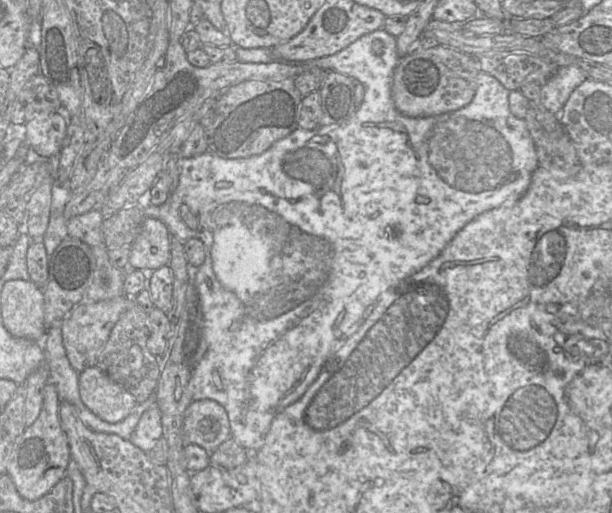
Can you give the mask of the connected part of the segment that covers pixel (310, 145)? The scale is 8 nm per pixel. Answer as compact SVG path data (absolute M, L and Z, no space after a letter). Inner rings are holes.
M381 28L359 37L333 55L309 61L309 68L339 72L364 85L363 102L349 121L319 126L313 130L299 126L263 153L247 158L226 159L209 150L196 157L180 156L180 178L170 198L160 206L145 202L142 208L145 217L161 220L169 229L171 236L182 242L199 239L207 249L204 263L198 269L194 269L193 283L199 295L207 327L208 349L194 370L189 391L193 401L210 399L224 407L229 418L231 438L249 452L256 452L262 447L274 418L302 397L317 378L325 361L353 334L381 294L427 266L474 218L489 210L518 201L526 193L532 174L539 166L535 144L525 120L516 118L510 112L510 91L495 77L485 72L481 71L478 74L476 93L472 101L463 108L426 117L408 117L401 114L394 105L391 92L394 72L400 61L396 47L397 38ZM377 40L384 44L381 55L373 51L373 42Z

